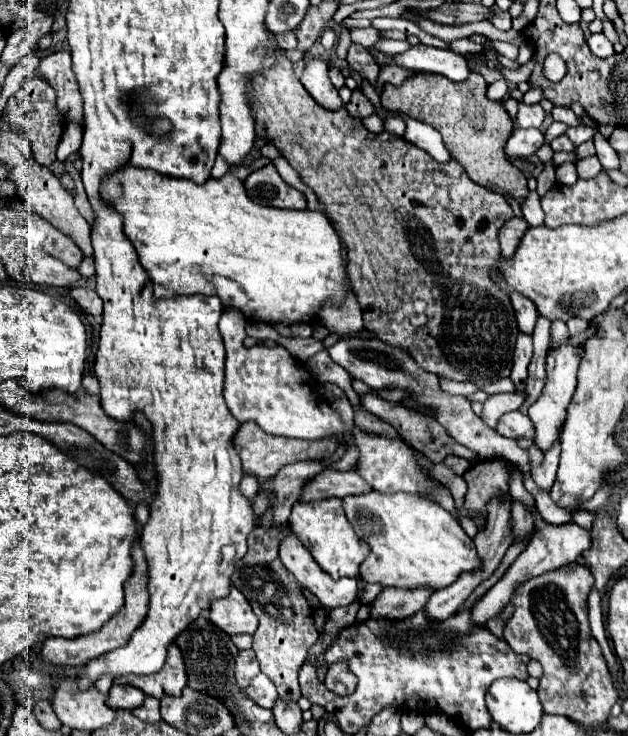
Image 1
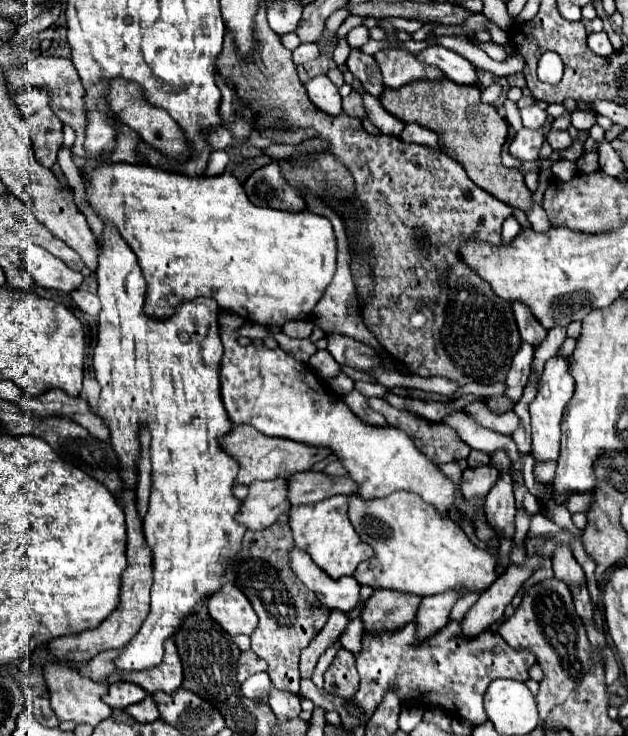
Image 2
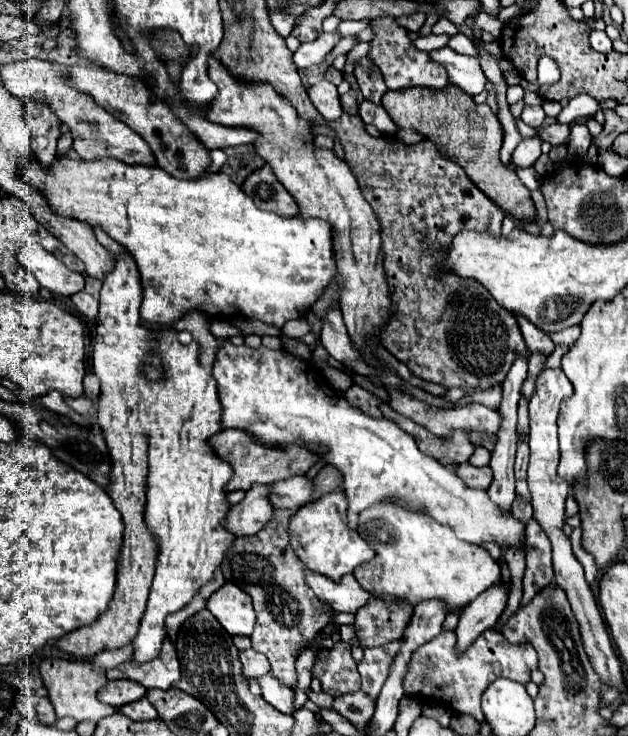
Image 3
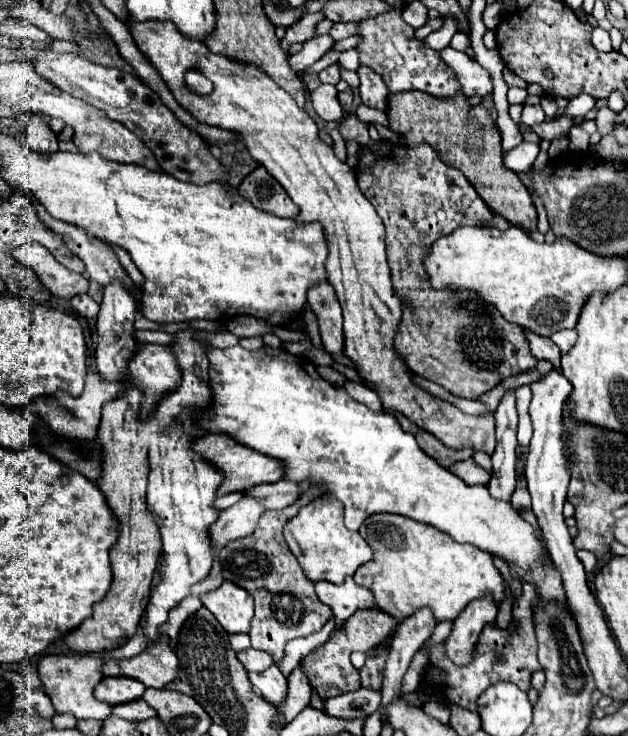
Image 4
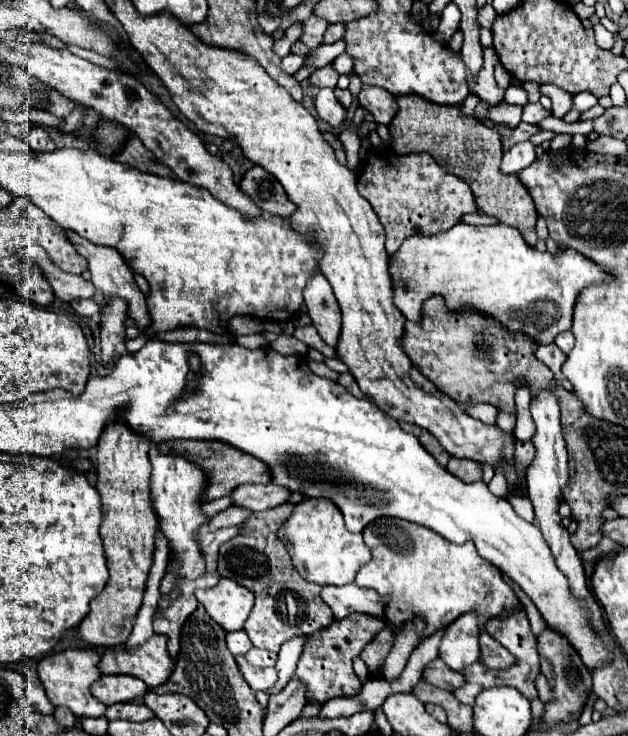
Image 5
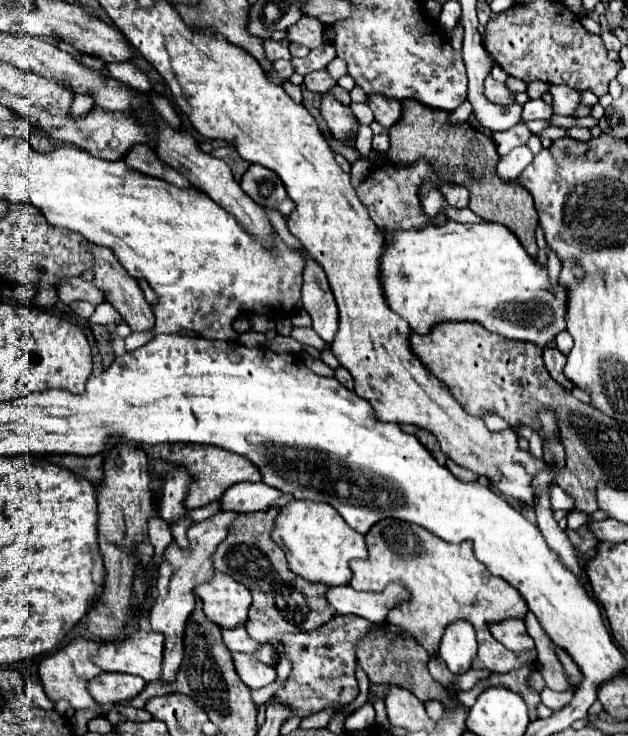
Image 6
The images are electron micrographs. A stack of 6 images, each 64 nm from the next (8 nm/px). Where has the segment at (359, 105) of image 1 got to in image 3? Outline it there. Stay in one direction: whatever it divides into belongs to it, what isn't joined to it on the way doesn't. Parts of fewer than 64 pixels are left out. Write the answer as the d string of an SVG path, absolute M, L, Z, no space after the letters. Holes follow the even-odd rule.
M354 90L340 96L340 100L342 100L342 108L344 108L346 114L352 114L352 116L358 114L358 102L356 102L356 92Z

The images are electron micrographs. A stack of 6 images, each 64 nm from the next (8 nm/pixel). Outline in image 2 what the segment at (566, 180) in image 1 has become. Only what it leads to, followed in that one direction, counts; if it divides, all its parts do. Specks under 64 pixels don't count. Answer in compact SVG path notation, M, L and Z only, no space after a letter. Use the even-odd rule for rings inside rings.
M558 160L554 166L552 166L552 174L562 180L562 182L570 182L574 176L576 176L576 164L574 162L568 162L568 160Z

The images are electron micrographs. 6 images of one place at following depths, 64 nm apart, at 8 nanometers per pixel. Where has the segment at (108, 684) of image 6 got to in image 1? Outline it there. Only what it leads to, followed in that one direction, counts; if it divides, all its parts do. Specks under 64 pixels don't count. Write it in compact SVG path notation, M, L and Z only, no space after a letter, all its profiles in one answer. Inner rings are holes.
M114 684L112 690L108 692L108 700L106 704L112 710L136 710L144 704L146 694L142 694L142 690L134 688L134 686L118 686Z

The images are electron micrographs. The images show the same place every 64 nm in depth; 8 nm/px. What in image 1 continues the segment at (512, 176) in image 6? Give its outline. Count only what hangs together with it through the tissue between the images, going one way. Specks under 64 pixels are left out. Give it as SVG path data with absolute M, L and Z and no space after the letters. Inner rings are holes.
M514 128L510 138L506 140L504 152L510 158L528 158L536 154L536 150L544 144L544 134L538 128Z

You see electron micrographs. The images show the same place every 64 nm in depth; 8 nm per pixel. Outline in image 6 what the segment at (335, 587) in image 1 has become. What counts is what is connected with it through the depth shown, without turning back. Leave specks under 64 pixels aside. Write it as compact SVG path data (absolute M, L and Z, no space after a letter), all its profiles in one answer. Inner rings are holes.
M398 584L386 586L384 592L358 592L352 586L336 586L326 592L328 604L334 606L338 614L356 614L374 624L382 624L388 610L406 598L406 590Z

